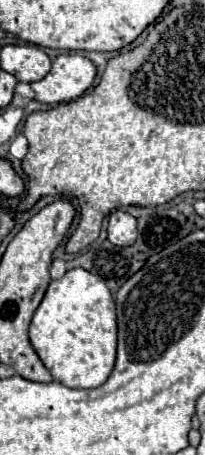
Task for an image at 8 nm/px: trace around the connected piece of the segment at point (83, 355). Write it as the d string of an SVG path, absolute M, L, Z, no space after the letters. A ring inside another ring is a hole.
M76 267L50 287L30 323L30 343L54 381L72 389L96 389L112 373L117 353L116 305L104 281Z

